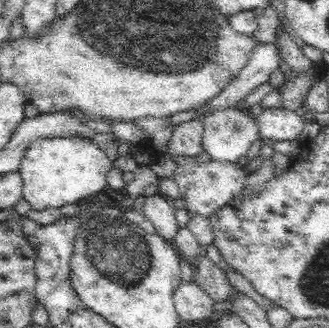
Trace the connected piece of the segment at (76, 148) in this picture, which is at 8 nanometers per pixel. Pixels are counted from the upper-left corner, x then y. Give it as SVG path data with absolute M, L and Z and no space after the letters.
M73 137L46 138L35 141L21 158L19 172L23 179L23 198L32 205L32 210L45 210L48 207L58 208L79 200L96 198L107 186L106 175L112 167L113 162L107 152L102 150L92 139Z

